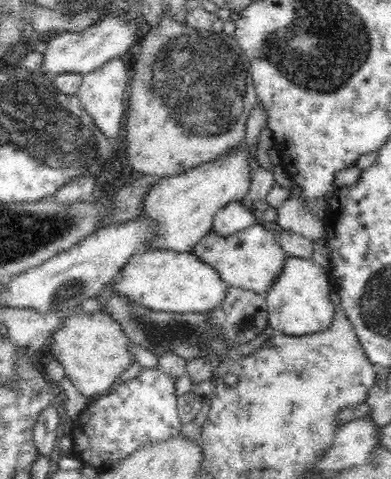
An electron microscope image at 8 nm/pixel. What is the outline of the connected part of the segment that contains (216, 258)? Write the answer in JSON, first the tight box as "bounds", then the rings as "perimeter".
{"bounds":[192,223,288,295],"perimeter":[[[260,223],[226,237],[208,233],[197,244],[192,254],[214,267],[229,287],[239,287],[260,295],[266,295],[274,279],[283,273],[288,259],[279,245],[277,233],[267,231]]]}

